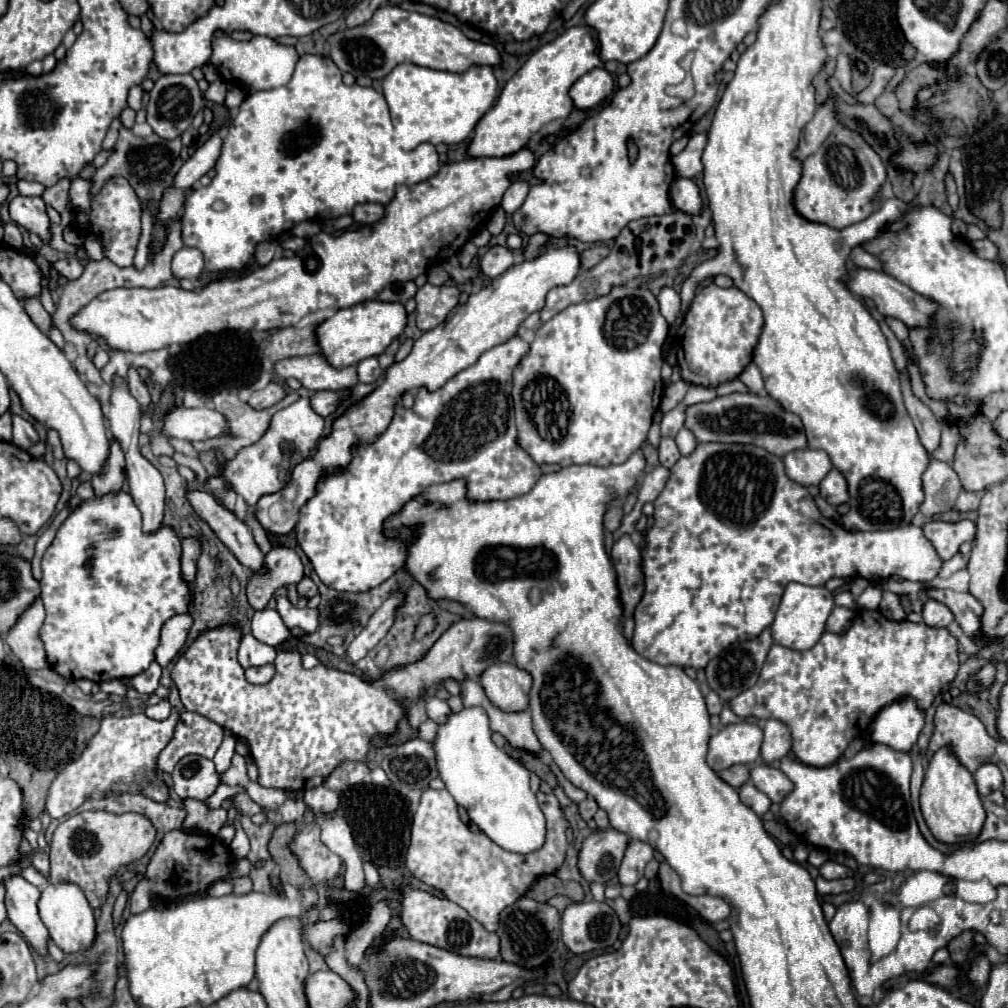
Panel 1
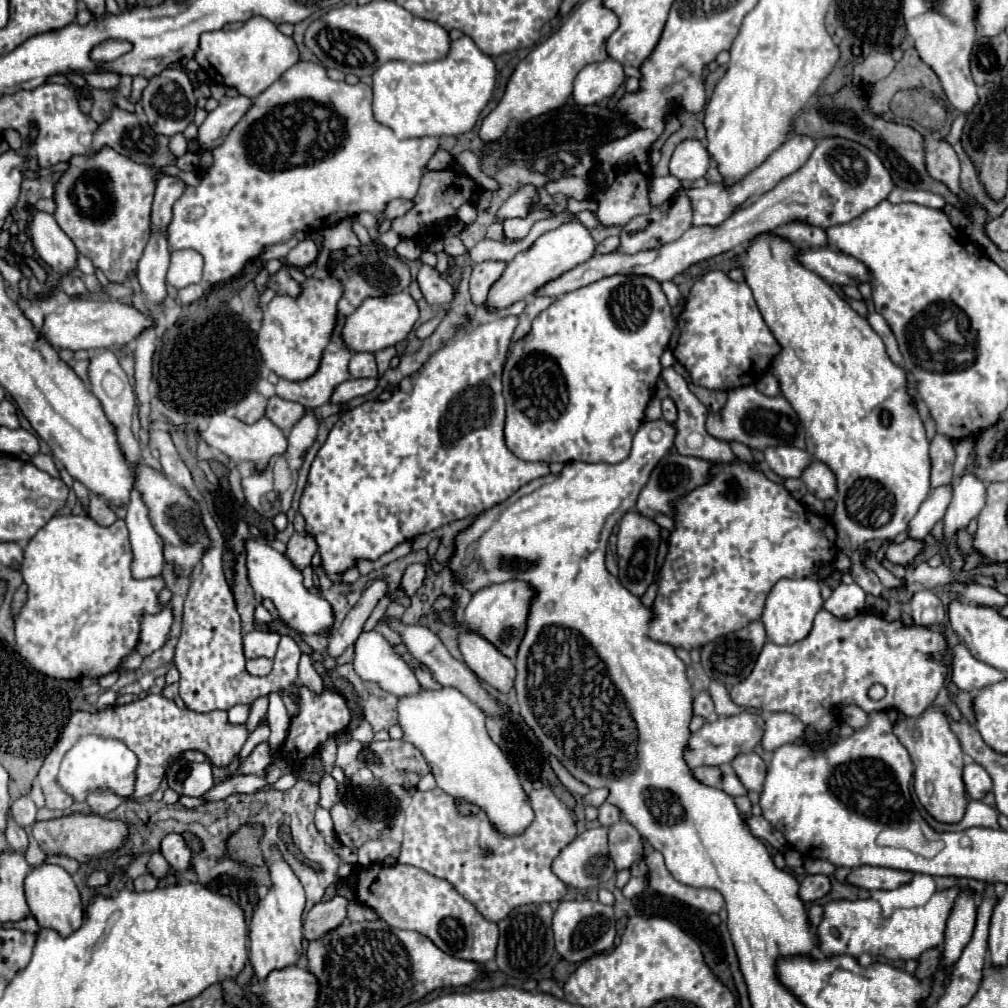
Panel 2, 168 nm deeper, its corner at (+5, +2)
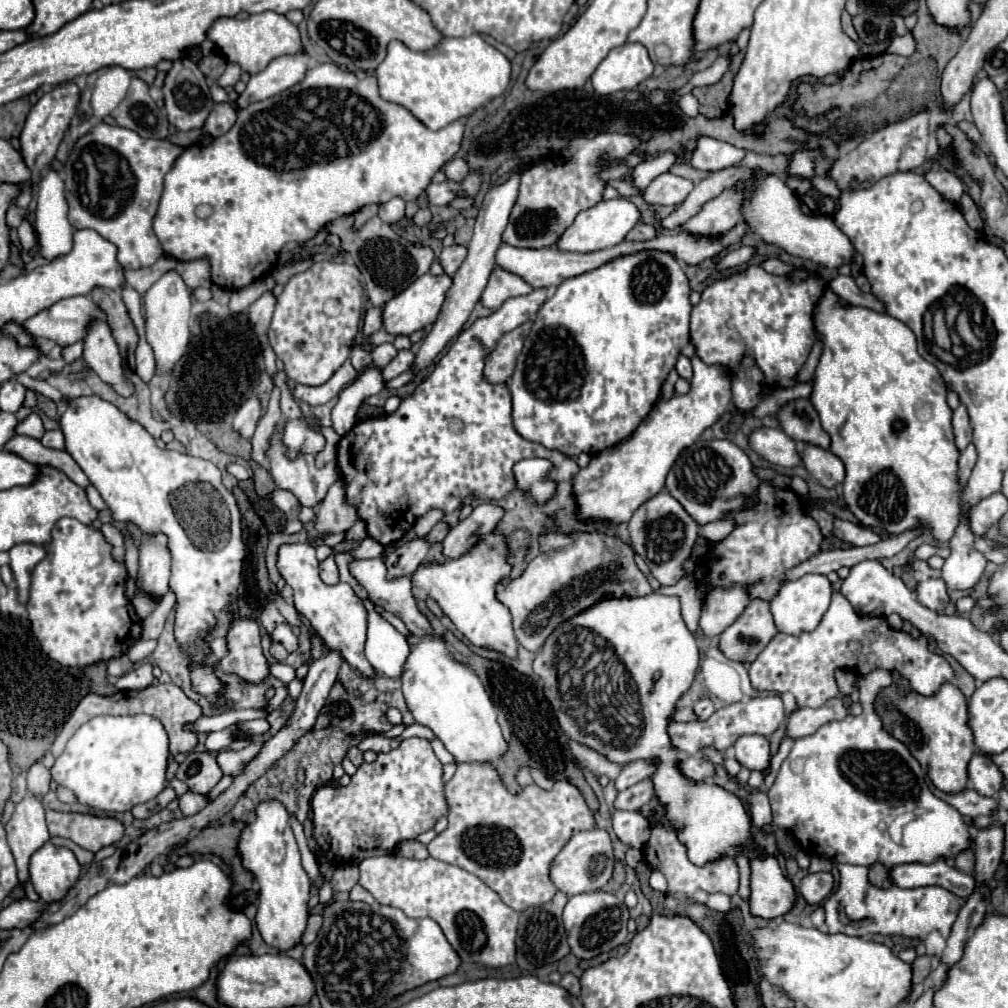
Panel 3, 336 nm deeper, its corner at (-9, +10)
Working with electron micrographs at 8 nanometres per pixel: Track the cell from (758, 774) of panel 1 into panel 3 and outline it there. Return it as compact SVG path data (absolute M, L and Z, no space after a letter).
M742 736L734 744L736 760L748 768L764 772L770 766L770 742L764 736Z

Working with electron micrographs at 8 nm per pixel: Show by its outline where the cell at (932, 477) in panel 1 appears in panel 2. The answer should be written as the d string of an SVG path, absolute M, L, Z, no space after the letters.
M936 434L930 444L930 458L932 458L932 488L948 484L952 480L952 464L956 458L954 444L948 436Z

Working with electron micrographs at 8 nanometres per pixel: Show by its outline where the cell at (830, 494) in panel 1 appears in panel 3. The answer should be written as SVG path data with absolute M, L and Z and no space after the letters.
M806 446L802 452L802 462L806 470L826 488L834 488L844 482L844 476L846 476L844 464L830 450L824 450L818 446Z

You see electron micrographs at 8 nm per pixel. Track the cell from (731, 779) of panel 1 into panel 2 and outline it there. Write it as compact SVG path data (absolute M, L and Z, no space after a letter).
M700 766L700 768L692 770L692 776L694 776L698 782L702 782L702 784L706 784L706 786L716 788L716 786L720 784L722 772L720 772L718 768L714 768L714 766Z

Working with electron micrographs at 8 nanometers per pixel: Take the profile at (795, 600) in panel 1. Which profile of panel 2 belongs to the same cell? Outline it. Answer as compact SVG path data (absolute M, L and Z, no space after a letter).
M800 578L800 580L780 580L770 596L766 598L764 604L764 614L762 614L762 622L766 628L766 636L770 642L774 644L794 644L804 640L810 630L812 630L812 622L816 612L822 608L824 600L820 596L820 582L812 580L812 578Z

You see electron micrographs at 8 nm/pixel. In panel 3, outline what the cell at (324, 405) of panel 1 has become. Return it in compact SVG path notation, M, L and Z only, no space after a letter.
M410 350L398 352L398 356L396 356L388 366L382 368L382 378L384 378L384 382L390 382L392 378L400 376L412 362L414 362L414 354L412 354Z

